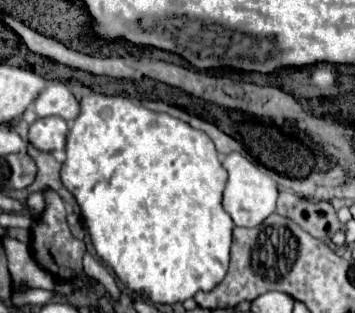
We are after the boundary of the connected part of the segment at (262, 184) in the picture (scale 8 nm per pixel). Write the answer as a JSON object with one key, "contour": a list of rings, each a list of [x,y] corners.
{"contour":[[[240,153],[226,155],[222,165],[228,171],[228,183],[226,183],[224,201],[222,201],[224,211],[232,217],[234,225],[238,225],[238,227],[256,227],[256,225],[260,225],[276,209],[276,197],[278,197],[276,183]]]}

